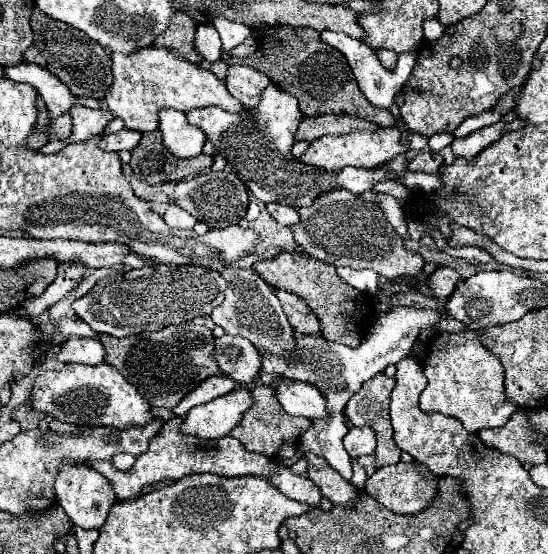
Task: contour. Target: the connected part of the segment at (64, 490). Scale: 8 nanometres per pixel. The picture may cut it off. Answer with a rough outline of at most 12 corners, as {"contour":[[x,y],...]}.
{"contour":[[63,459],[55,499],[73,525],[103,527],[111,483]]}

